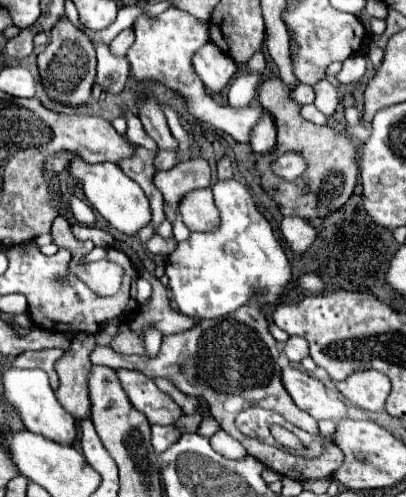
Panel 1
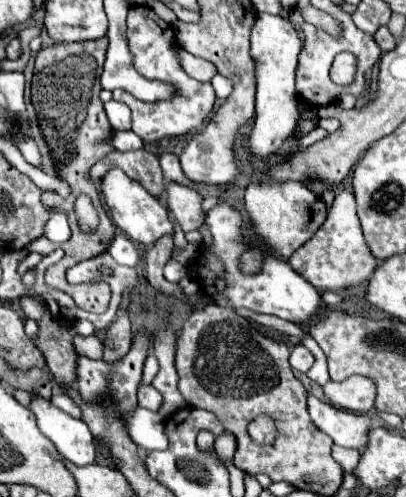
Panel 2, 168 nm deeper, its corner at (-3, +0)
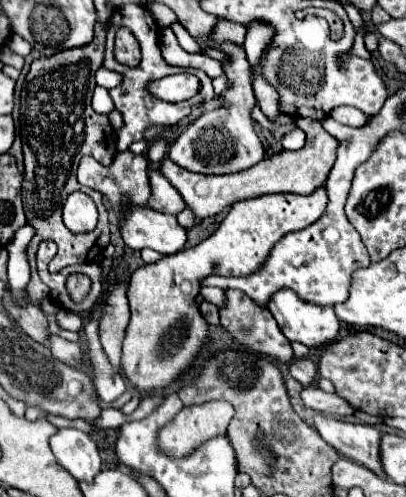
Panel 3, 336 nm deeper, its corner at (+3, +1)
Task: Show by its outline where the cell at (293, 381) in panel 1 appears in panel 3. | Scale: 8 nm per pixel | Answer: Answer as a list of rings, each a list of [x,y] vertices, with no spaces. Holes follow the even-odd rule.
[[[322,413],[314,417],[314,427],[322,435],[322,439],[330,443],[340,455],[356,463],[362,463],[376,475],[384,475],[378,459],[378,443],[382,435],[376,427],[364,423],[338,421]]]

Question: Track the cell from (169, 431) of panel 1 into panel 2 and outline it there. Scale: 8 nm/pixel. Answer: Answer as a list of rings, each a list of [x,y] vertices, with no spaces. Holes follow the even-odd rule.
[[[136,406],[132,412],[124,414],[130,438],[144,450],[168,448],[168,438],[164,434],[164,418],[158,412],[148,412]]]

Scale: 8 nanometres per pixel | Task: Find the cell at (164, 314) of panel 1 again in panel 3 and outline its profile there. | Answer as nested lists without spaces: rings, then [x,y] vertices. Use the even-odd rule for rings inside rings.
[[[52,335],[50,339],[50,351],[54,357],[58,357],[62,363],[66,363],[68,367],[78,369],[82,365],[82,349],[80,343],[70,343],[66,339],[60,339],[56,335]]]

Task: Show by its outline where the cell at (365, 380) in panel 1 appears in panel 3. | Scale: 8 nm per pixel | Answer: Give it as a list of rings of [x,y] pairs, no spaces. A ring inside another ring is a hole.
[[[306,387],[302,391],[302,401],[306,407],[324,413],[324,415],[338,415],[338,417],[350,417],[354,413],[354,409],[350,407],[350,403],[346,403],[346,399],[342,399],[336,393],[326,393],[320,387]]]

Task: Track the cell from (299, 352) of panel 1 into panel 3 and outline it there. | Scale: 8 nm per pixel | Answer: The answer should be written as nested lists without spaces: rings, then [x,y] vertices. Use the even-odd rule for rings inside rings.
[[[294,357],[290,361],[290,375],[306,387],[316,381],[318,371],[316,371],[316,365],[308,357]]]

